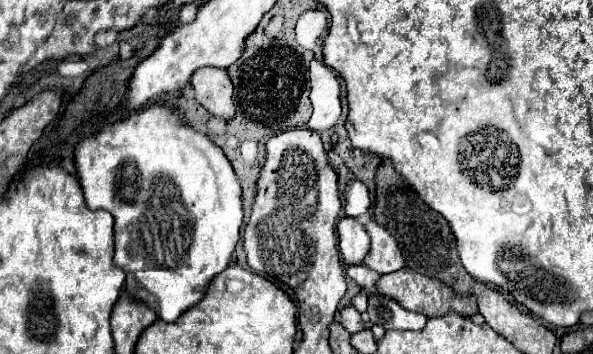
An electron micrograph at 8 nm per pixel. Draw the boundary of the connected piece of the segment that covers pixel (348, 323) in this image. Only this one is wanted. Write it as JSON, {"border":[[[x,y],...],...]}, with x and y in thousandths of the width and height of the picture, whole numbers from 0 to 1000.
{"border":[[[583,864],[583,870],[573,876],[573,915],[577,915],[590,944],[614,932],[614,910],[610,910],[610,898],[607,898],[607,881],[604,881],[597,864]]]}

